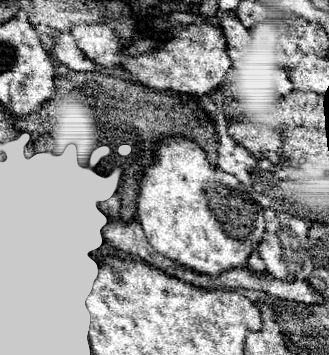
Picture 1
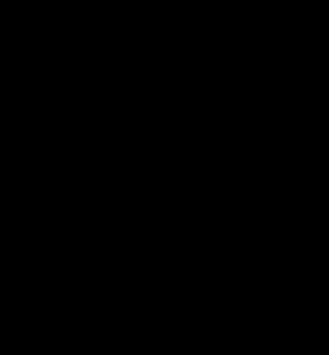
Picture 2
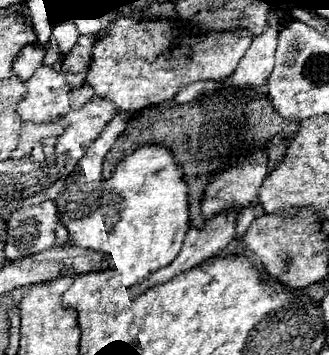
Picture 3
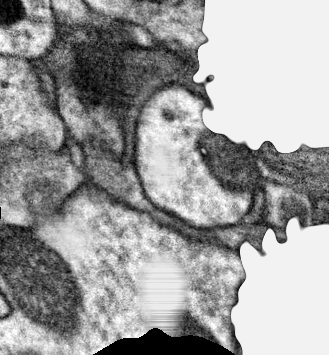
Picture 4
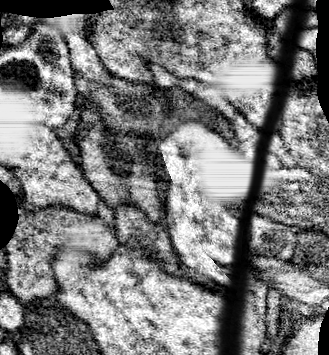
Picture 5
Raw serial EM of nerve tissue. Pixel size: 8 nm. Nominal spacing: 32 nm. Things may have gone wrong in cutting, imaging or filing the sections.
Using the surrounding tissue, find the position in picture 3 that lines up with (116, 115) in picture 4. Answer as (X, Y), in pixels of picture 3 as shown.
(208, 174)

